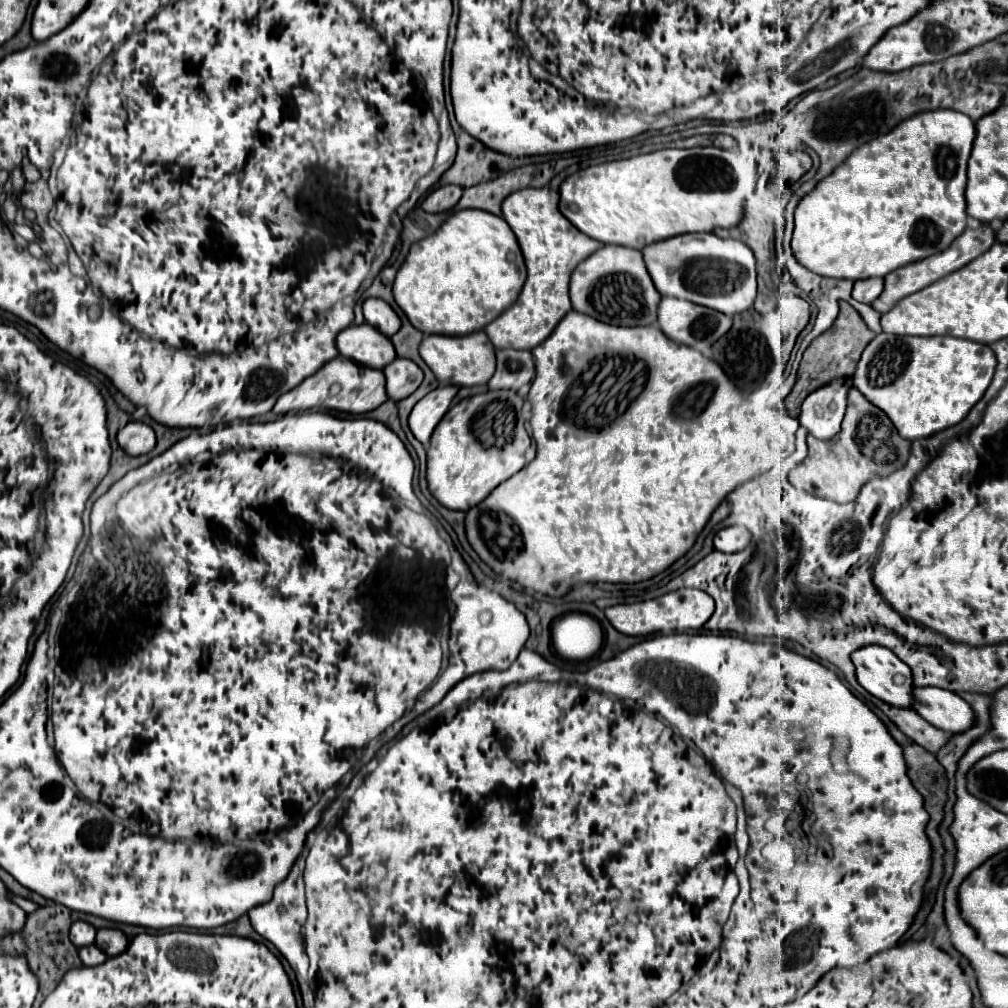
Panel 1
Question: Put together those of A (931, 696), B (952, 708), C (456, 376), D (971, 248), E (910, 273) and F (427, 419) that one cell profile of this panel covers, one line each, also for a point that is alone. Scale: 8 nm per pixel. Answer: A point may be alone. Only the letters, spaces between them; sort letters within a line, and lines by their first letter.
A B
C
D E
F

